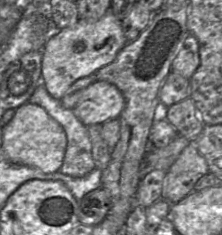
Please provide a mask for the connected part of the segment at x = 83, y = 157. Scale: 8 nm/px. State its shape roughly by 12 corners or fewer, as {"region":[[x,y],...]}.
{"region":[[35,87],[27,103],[43,107],[66,133],[60,173],[81,178],[96,168],[88,127]]}

